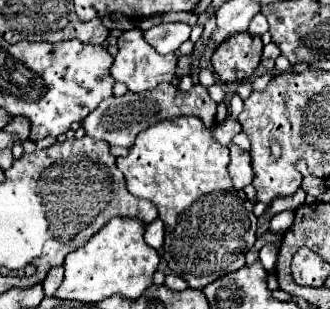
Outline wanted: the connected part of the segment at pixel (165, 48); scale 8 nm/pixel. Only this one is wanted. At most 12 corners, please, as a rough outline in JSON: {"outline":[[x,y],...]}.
{"outline":[[184,22],[158,24],[144,40],[160,54],[170,54],[190,38]]}

